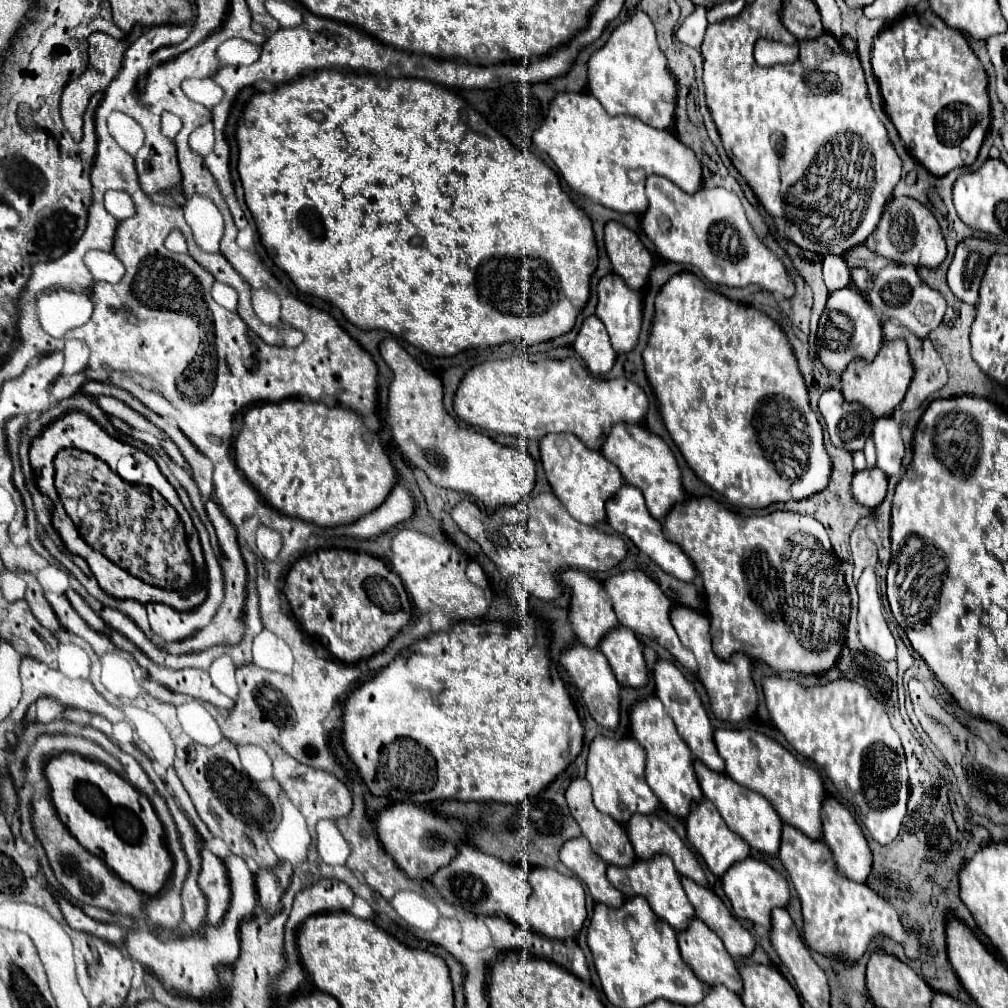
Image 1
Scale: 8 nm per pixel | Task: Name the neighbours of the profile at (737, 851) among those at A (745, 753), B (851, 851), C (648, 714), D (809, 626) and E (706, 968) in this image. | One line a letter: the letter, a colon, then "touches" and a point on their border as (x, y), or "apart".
A: apart
B: apart
C: touches (692, 806)
D: apart
E: apart

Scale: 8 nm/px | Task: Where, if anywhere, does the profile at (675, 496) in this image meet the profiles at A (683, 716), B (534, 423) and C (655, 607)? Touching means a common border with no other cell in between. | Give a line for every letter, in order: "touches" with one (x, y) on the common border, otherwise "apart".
A: apart
B: touches (616, 424)
C: apart

